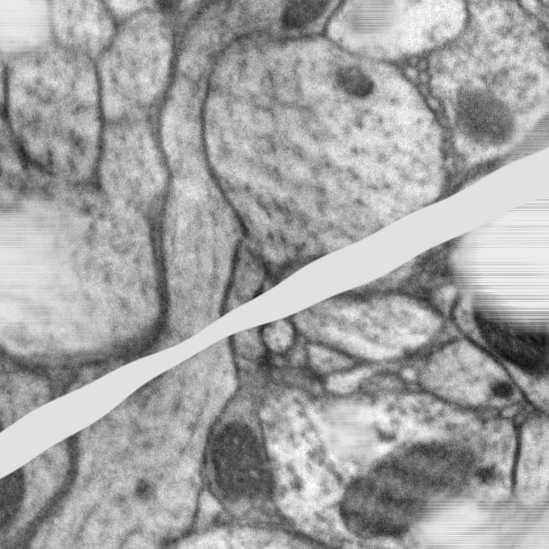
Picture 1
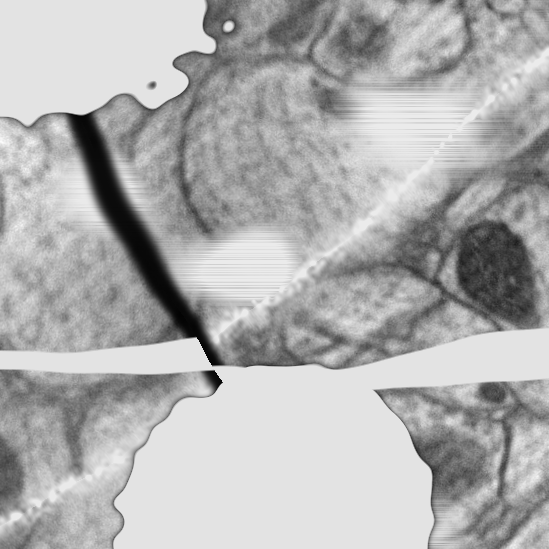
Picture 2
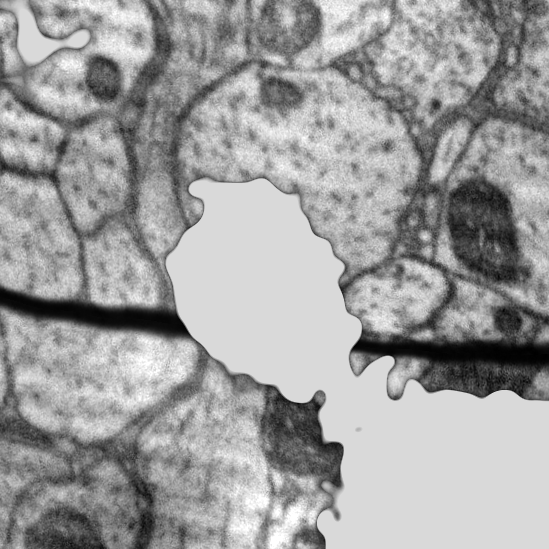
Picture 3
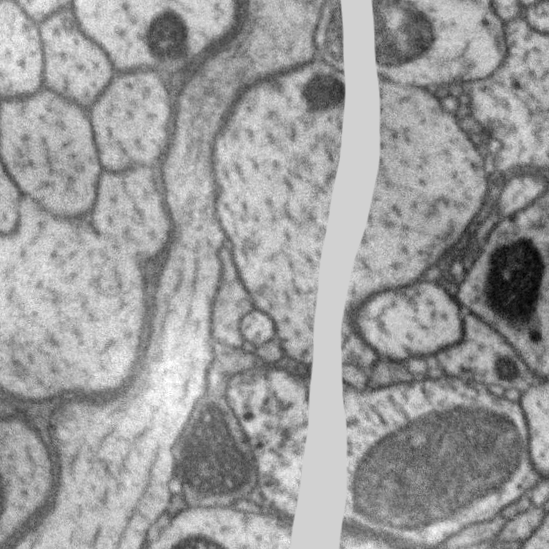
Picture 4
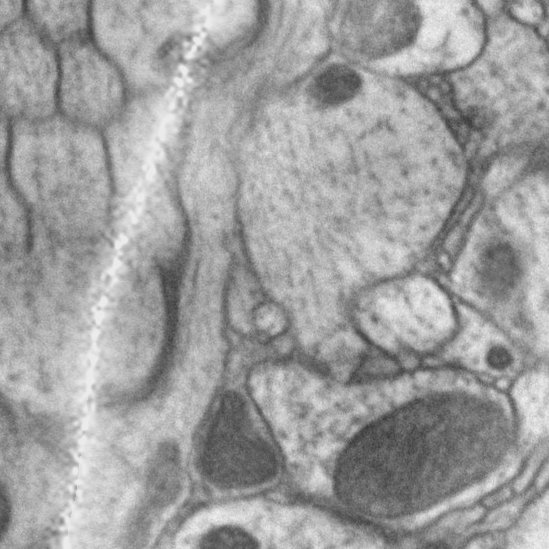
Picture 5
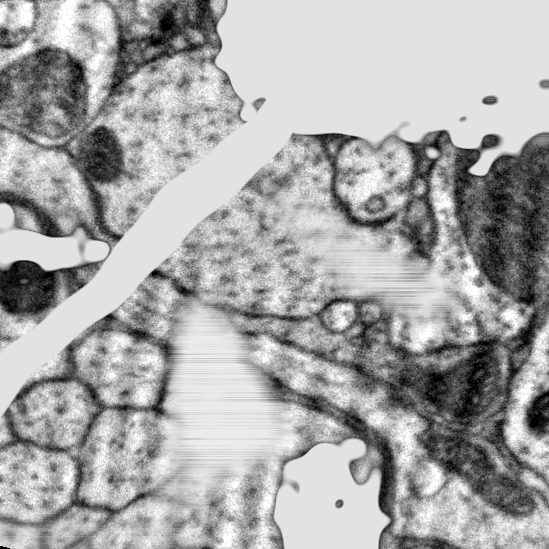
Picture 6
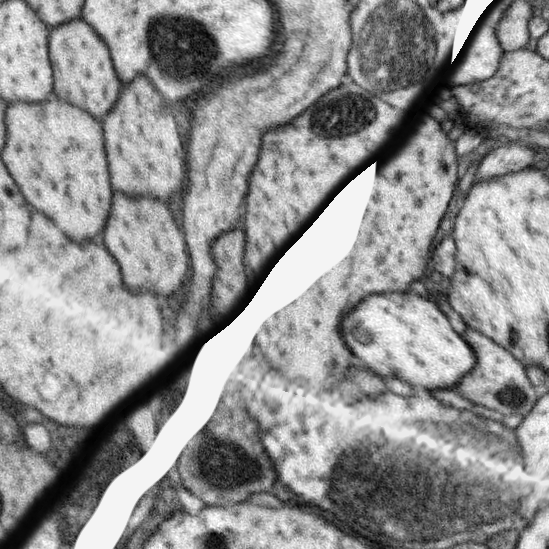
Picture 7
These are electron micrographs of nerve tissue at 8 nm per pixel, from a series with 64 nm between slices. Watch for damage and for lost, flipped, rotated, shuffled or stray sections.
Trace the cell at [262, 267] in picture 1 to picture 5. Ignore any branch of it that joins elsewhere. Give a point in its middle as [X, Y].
[243, 297]

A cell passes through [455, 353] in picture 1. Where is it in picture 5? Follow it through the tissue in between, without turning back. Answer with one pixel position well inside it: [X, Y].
[480, 348]

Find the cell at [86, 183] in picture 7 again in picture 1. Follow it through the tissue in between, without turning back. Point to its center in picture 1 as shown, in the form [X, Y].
[56, 107]

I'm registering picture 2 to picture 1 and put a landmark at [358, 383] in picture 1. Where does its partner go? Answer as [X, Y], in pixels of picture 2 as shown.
[335, 361]

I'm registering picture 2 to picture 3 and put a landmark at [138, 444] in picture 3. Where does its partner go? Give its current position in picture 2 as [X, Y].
[86, 416]

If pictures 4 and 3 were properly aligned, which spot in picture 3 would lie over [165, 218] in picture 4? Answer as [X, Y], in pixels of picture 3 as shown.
[158, 283]

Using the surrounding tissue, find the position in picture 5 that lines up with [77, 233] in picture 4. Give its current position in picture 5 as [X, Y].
[91, 245]

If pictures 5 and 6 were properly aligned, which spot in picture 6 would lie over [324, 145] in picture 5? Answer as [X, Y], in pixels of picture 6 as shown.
[155, 178]

